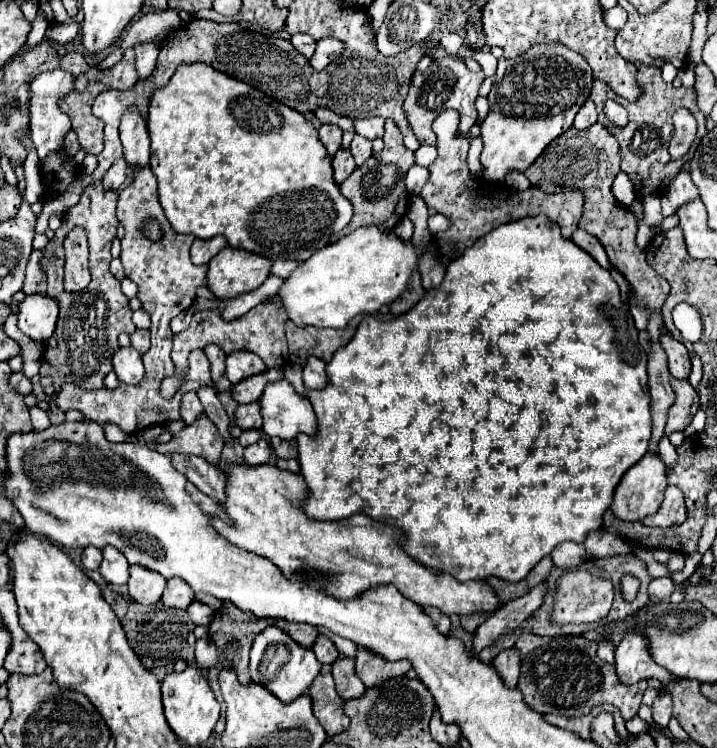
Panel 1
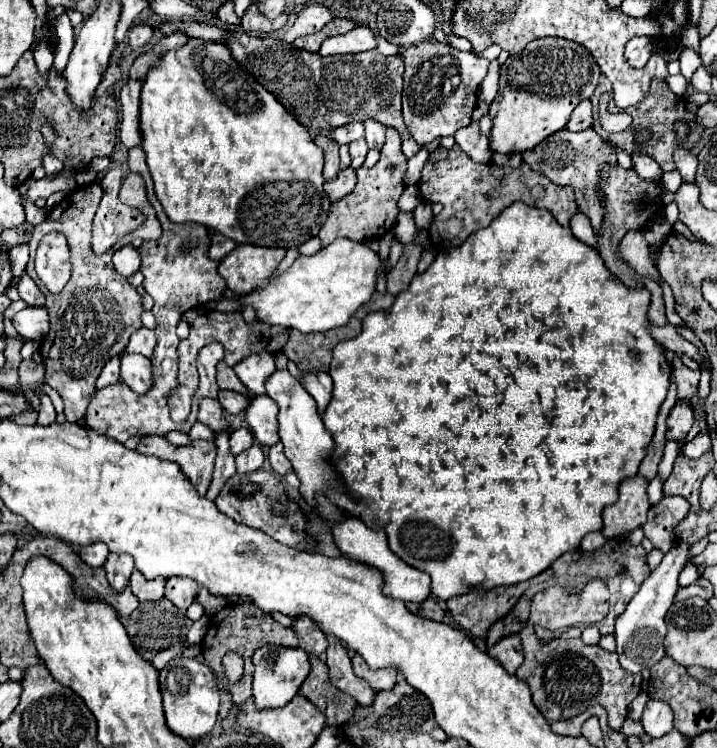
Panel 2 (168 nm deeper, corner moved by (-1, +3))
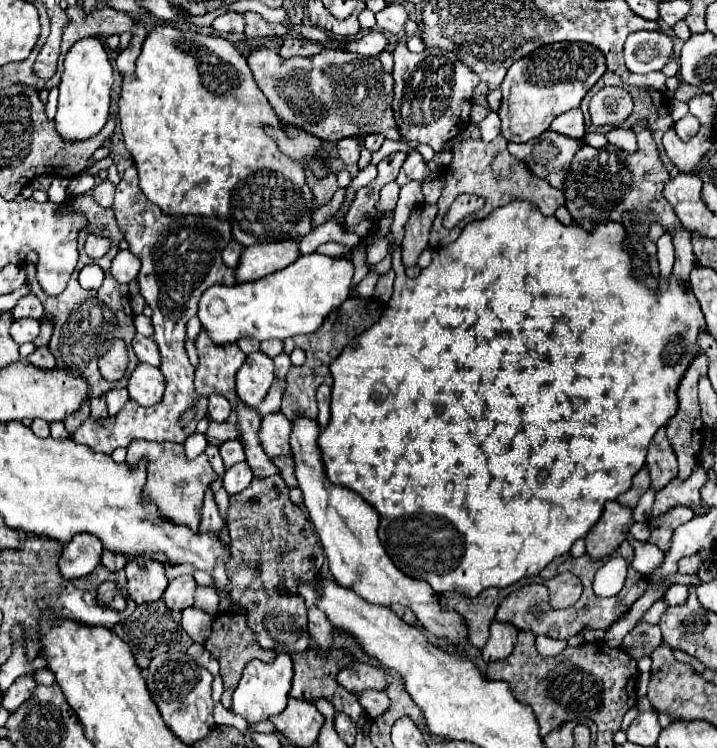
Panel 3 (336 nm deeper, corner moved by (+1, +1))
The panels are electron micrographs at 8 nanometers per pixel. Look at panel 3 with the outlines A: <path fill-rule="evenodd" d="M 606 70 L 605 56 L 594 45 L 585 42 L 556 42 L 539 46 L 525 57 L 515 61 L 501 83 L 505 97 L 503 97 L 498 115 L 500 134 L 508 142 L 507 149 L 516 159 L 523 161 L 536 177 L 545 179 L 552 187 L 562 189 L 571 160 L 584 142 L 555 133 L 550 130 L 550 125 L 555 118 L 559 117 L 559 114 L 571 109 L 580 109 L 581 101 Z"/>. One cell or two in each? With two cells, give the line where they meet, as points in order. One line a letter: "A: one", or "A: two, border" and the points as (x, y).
A: two, border (549, 130), (525, 142), (508, 142)

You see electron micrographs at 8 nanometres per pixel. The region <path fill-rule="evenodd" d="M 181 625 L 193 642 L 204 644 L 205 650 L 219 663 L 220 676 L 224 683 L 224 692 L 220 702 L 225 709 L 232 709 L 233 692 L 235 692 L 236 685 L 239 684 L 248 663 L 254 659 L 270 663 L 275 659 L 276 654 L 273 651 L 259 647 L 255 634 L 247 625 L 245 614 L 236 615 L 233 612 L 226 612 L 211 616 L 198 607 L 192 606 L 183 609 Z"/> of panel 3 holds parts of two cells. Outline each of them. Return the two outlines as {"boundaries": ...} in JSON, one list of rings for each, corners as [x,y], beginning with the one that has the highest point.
{"boundaries":[[[[198,607],[183,609],[181,625],[194,643],[204,644],[207,641],[212,633],[212,621],[214,616],[204,613]]],[[[233,612],[216,614],[214,616],[212,633],[204,643],[204,647],[219,663],[220,676],[224,683],[224,692],[220,702],[228,710],[232,709],[233,692],[235,692],[236,685],[239,684],[243,671],[248,663],[254,661],[254,659],[270,663],[276,656],[273,651],[259,647],[255,634],[251,631],[250,626],[247,625],[246,615],[236,615]]]]}

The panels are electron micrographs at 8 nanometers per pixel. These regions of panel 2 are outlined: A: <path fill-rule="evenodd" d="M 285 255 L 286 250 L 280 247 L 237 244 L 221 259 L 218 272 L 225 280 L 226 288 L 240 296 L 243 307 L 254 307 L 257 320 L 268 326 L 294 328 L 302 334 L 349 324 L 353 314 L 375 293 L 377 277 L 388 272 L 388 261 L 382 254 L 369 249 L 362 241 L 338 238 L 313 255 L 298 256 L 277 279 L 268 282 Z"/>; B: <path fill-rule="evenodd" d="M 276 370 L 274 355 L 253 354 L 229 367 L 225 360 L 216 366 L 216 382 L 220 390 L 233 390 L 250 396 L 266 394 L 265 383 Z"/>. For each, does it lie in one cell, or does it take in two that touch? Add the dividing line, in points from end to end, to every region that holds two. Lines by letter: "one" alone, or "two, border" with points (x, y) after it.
A: two, border (267, 281), (260, 287), (240, 296)
B: two, border (232, 367), (238, 379), (253, 396)

